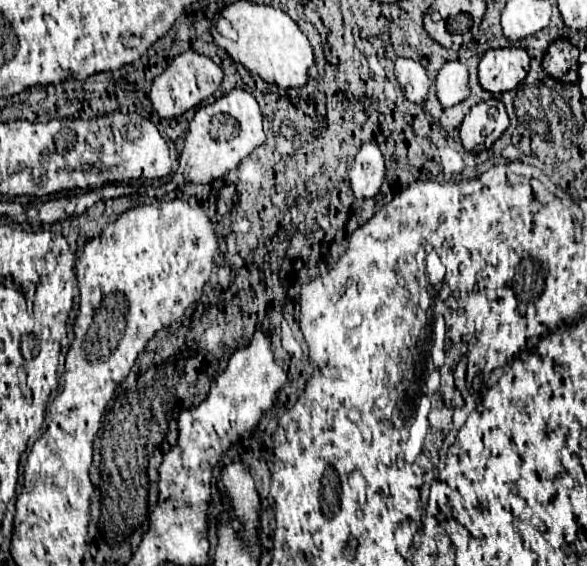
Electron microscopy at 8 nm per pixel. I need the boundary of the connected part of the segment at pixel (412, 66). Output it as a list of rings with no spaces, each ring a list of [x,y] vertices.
[[[397,58],[395,60],[395,76],[405,92],[405,98],[423,104],[429,92],[429,76],[421,62],[411,58]]]

